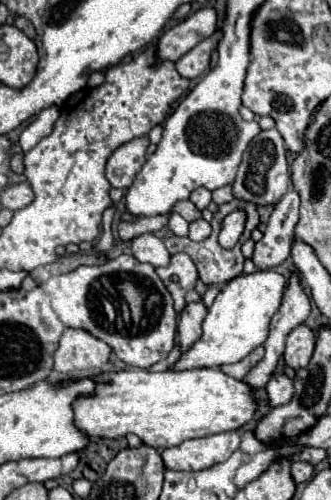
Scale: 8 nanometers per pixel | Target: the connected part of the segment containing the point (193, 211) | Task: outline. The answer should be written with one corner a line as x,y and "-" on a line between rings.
182,200
182,202
176,202
174,204
174,208
172,208
172,212
178,212
182,218
186,218
188,222
192,222
192,220
198,220
198,218
202,218
202,214
200,214
200,210
190,202
190,200

